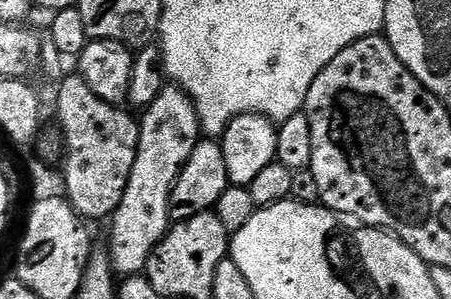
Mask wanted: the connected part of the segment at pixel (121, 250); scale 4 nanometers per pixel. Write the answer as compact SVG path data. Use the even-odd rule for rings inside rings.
M174 84L164 88L157 96L157 100L153 100L153 104L146 107L142 114L143 118L141 117L139 122L137 160L133 160L133 172L129 172L129 184L125 184L125 196L121 196L121 204L115 209L109 222L111 225L109 257L114 273L119 276L139 276L146 271L151 253L157 249L160 240L166 236L172 225L171 193L175 182L181 176L189 156L193 156L193 148L201 140L199 117L191 102L191 97Z

